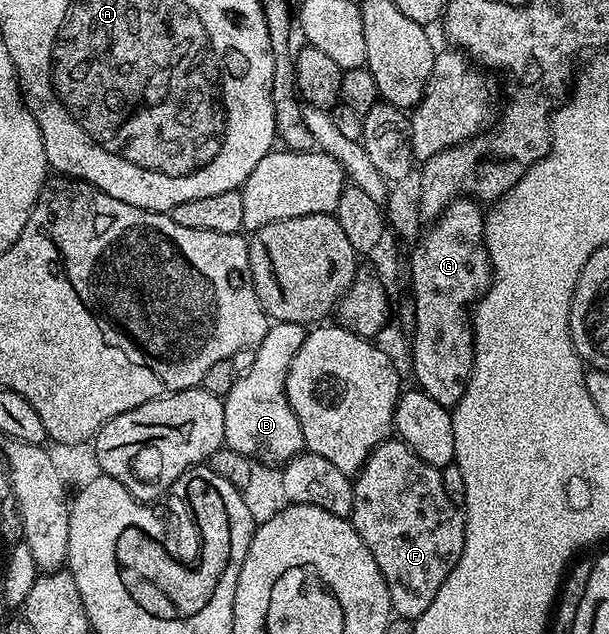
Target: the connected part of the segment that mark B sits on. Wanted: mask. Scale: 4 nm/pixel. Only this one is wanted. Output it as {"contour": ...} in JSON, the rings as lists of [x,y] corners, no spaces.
{"contour":[[[271,323],[264,338],[255,347],[255,361],[251,368],[235,379],[232,390],[228,390],[228,394],[223,399],[225,447],[250,457],[251,461],[273,466],[285,464],[286,461],[291,460],[293,456],[297,456],[305,449],[306,443],[302,427],[286,397],[286,376],[290,372],[292,358],[296,354],[296,350],[300,350],[306,334],[307,329],[300,324]]]}

